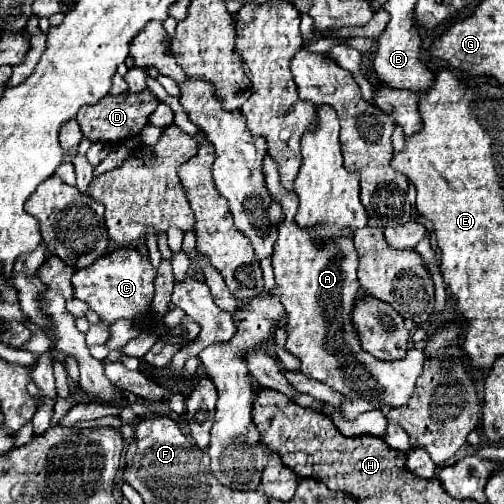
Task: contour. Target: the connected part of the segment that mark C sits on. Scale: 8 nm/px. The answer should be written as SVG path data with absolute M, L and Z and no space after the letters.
M122 247L96 259L92 265L78 269L72 277L74 297L86 301L94 313L108 325L126 319L142 327L144 331L156 331L158 319L150 315L150 303L154 299L154 267L150 257L134 247Z

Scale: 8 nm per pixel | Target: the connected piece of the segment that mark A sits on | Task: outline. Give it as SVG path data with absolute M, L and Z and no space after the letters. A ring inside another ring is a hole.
M268 153L264 155L262 171L270 197L278 199L284 213L282 221L278 223L278 241L272 253L272 267L280 301L288 313L286 349L300 359L300 371L306 377L318 379L346 395L346 401L340 407L346 419L356 419L360 413L380 409L382 405L404 405L414 393L416 379L422 375L424 353L408 351L400 361L380 361L354 341L358 337L350 323L350 311L360 283L356 277L358 255L352 243L352 231L342 231L342 235L318 243L310 227L304 229L296 223L298 195L282 187L278 163ZM362 375L368 375L372 385L364 385Z

